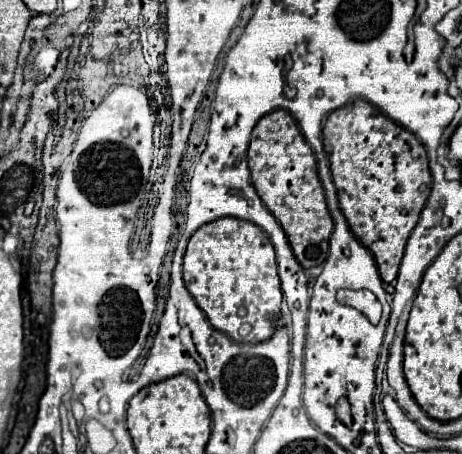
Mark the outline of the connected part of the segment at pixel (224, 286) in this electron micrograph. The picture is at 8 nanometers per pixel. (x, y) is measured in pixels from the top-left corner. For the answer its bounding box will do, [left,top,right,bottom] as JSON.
[184,216,282,342]

